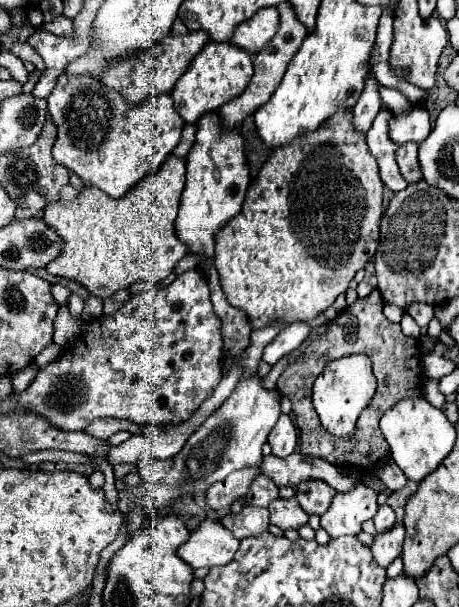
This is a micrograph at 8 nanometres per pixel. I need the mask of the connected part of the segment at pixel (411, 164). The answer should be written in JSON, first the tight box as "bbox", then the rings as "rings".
{"bbox":[397,144,423,182],"rings":[[[403,144],[397,150],[397,164],[407,182],[417,182],[423,178],[421,168],[417,164],[417,148],[419,144]]]}

